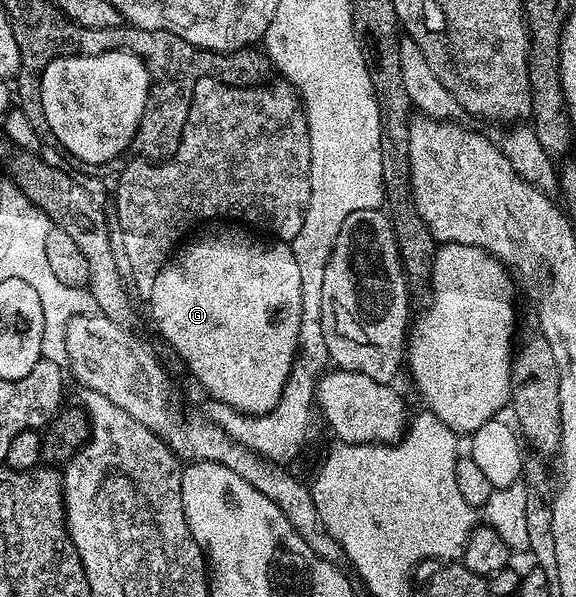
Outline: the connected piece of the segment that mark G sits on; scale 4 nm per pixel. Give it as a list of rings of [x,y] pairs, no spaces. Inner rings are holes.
[[[222,222],[207,228],[210,229],[195,240],[187,239],[160,270],[148,299],[150,316],[159,334],[186,363],[187,370],[198,379],[209,399],[219,400],[250,416],[262,416],[280,402],[298,352],[302,283],[296,254],[289,243],[263,238],[246,226]]]

